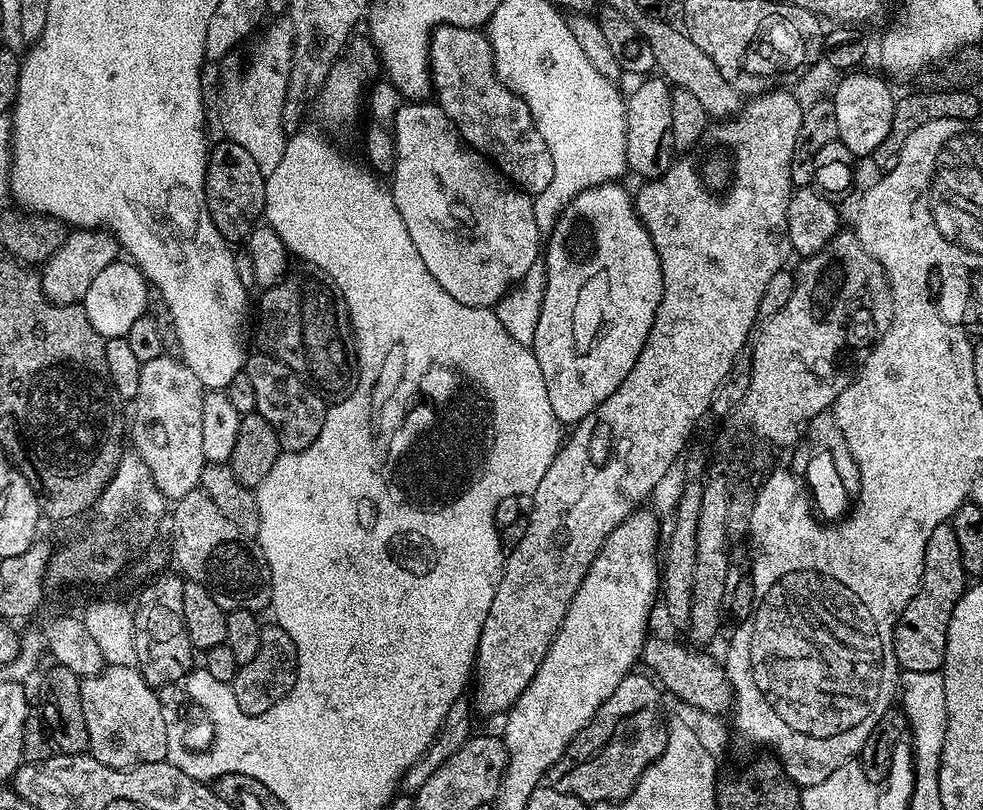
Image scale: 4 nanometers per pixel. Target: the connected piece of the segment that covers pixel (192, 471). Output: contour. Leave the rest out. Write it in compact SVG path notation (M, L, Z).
M165 354L140 365L142 382L138 382L136 409L130 412L130 444L132 440L135 455L146 462L165 501L175 502L200 488L200 475L206 465L202 454L202 402L206 389L194 370L170 356Z

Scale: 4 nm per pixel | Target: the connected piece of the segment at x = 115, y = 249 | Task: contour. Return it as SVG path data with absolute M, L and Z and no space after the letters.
M77 228L69 231L62 246L58 246L52 257L44 261L39 273L44 298L55 304L81 303L86 290L90 290L90 285L94 283L94 278L98 278L100 271L106 270L106 266L116 261L121 252L115 236L107 230Z

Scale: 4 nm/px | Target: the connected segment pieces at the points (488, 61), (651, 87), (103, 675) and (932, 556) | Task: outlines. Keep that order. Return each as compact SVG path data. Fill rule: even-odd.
M442 24L432 32L428 62L432 69L435 103L452 119L456 131L460 133L460 139L469 148L476 149L481 156L491 160L516 187L523 188L529 194L546 190L546 186L550 186L550 178L554 178L554 158L550 158L550 150L530 114L527 102L510 91L496 76L492 47L487 35L475 28L455 28L449 24Z
M644 78L632 93L626 96L626 111L624 121L626 122L626 158L629 169L643 178L655 178L663 176L664 171L672 165L674 149L672 147L672 94L673 89L667 80L663 78Z
M108 666L80 686L82 714L86 714L88 752L102 766L133 768L168 758L168 721L157 689L150 687L136 668Z
M946 523L938 526L938 530L930 534L930 542L926 542L924 577L918 594L909 602L906 610L902 610L894 630L894 654L897 665L903 671L939 672L943 669L950 614L954 614L954 606L958 606L958 602L964 597L964 579L966 573L962 566L962 550L958 550L958 538L954 538L952 525Z

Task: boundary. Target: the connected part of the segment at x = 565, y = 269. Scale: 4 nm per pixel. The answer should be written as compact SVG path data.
M613 182L610 184L599 184L593 188L582 190L574 199L560 211L556 224L550 230L549 238L546 240L546 247L542 252L542 263L546 274L546 286L542 298L542 314L538 314L538 326L534 330L534 342L531 344L532 353L538 358L538 366L542 366L542 378L546 378L546 394L550 394L550 406L554 406L554 414L560 419L561 425L574 426L582 418L592 415L592 411L634 370L634 362L638 362L638 354L642 354L642 346L646 346L646 338L650 334L650 326L656 321L656 311L662 302L664 293L664 275L658 258L658 250L654 250L654 242L646 230L646 226L640 221L640 215L636 213L636 205L633 197L623 188L623 183Z

